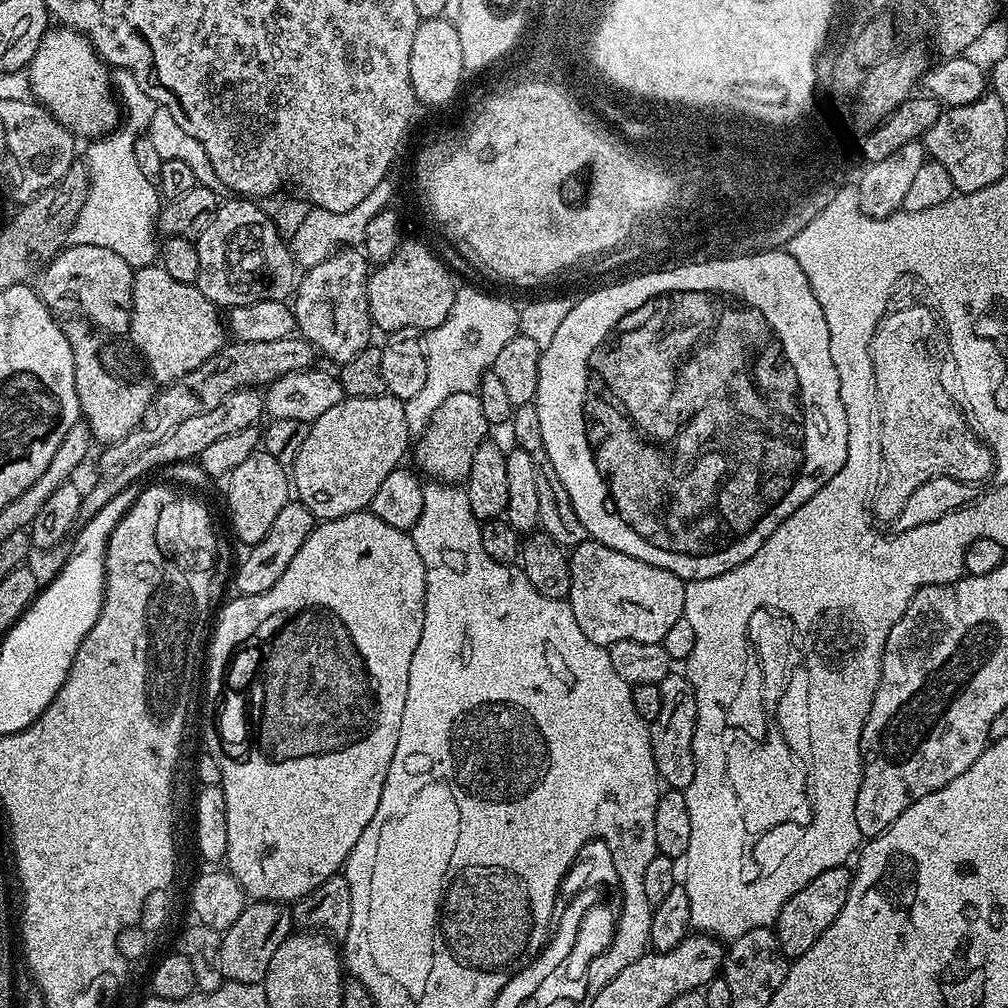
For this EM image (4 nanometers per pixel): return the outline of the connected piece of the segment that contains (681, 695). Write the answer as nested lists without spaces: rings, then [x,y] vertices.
[[[679,671],[669,672],[666,678],[662,678],[660,693],[662,694],[662,710],[658,710],[658,718],[650,722],[650,746],[654,750],[654,766],[658,770],[661,781],[669,789],[683,790],[694,782],[694,726],[696,725],[696,695],[694,686],[688,681],[687,675],[678,674]]]

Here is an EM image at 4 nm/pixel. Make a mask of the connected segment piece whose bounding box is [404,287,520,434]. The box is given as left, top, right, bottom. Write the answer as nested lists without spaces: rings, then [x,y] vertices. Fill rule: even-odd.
[[[461,287],[457,291],[446,322],[423,333],[426,386],[422,386],[414,398],[404,401],[409,433],[423,432],[434,410],[438,410],[438,406],[442,406],[450,394],[476,392],[479,389],[480,379],[491,369],[502,346],[506,346],[506,342],[518,334],[519,316],[517,305],[512,305],[508,300],[499,300],[476,288]]]

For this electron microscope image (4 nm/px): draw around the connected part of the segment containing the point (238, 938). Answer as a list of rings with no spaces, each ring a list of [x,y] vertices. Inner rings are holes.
[[[254,900],[245,903],[238,922],[230,926],[220,937],[218,966],[225,981],[234,984],[263,984],[266,970],[270,970],[270,958],[274,950],[282,946],[287,936],[293,935],[292,909],[279,900]]]

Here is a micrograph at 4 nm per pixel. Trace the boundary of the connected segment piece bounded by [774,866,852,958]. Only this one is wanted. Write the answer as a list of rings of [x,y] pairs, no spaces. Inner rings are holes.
[[[847,867],[822,870],[818,878],[810,878],[810,882],[806,882],[806,886],[802,886],[802,890],[798,890],[798,894],[794,894],[794,898],[790,898],[786,906],[782,906],[782,914],[778,914],[774,931],[788,957],[806,954],[806,950],[810,950],[810,946],[814,946],[814,942],[818,942],[818,938],[822,938],[822,934],[830,930],[830,922],[834,922],[842,906],[846,906],[846,894],[851,885],[852,872]]]

